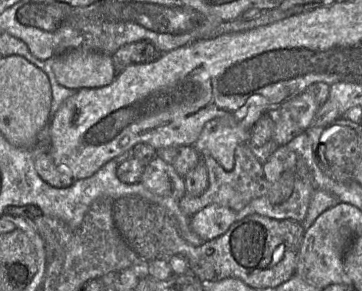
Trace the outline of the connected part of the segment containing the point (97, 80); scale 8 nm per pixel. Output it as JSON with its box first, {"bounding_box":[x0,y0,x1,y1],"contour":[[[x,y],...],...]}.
{"bounding_box":[52,49,116,90],"contour":[[[87,49],[53,57],[52,68],[60,85],[75,90],[107,86],[116,77],[111,55]]]}

